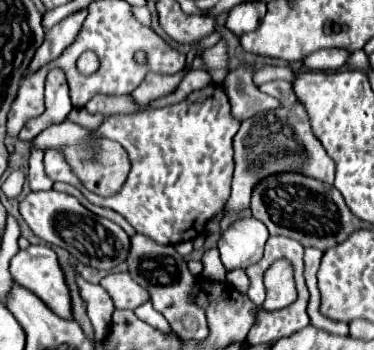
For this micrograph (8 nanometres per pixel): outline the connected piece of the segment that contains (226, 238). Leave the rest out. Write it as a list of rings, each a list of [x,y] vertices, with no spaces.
[[[238,217],[226,231],[222,231],[218,241],[218,251],[224,267],[250,267],[262,259],[264,243],[268,239],[268,229],[262,221],[254,217]]]

